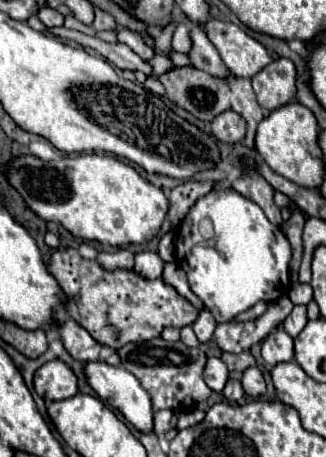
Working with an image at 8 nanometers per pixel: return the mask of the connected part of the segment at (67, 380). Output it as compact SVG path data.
M49 361L45 363L37 373L35 373L37 389L43 393L47 401L59 401L59 399L69 399L79 393L77 377L71 371L69 365L63 361Z

